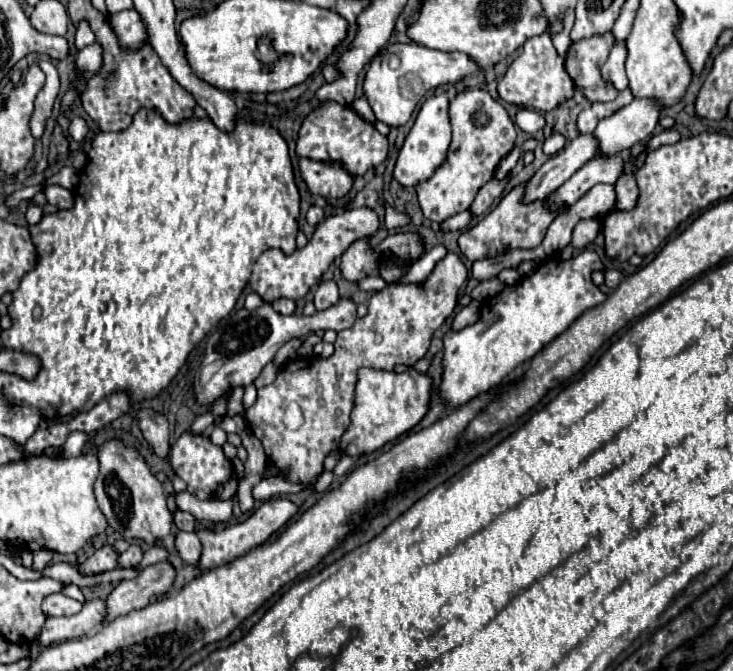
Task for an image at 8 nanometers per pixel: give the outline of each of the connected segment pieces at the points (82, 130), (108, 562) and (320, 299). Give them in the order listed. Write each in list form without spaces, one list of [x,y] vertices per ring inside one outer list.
[[[75,118],[75,120],[71,122],[71,126],[69,126],[69,136],[71,136],[73,140],[81,142],[81,140],[85,138],[85,134],[87,134],[87,124],[85,124],[85,120]]]
[[[105,544],[103,548],[99,548],[93,556],[89,556],[83,564],[79,564],[79,570],[81,572],[93,572],[93,574],[97,574],[97,572],[105,572],[105,570],[113,570],[113,568],[117,568],[117,556],[119,556],[119,552],[111,546],[111,544]]]
[[[333,280],[321,282],[319,288],[317,288],[317,292],[315,292],[315,300],[313,300],[313,302],[315,302],[315,308],[317,308],[317,310],[327,310],[329,306],[337,304],[337,300],[339,300],[337,284],[335,284]]]

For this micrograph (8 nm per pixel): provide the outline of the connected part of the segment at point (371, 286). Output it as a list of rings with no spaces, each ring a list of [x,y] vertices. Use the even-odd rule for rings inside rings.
[[[369,276],[369,278],[365,278],[365,280],[359,282],[361,290],[373,290],[373,292],[383,290],[385,286],[387,286],[387,282],[383,278],[379,278],[379,276]]]

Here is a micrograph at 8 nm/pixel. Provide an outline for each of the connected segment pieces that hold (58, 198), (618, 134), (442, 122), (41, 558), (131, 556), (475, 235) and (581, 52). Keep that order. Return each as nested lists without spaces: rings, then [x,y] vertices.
[[[47,186],[45,196],[47,196],[49,204],[55,204],[59,208],[71,208],[71,204],[73,204],[71,190],[65,190],[61,186]]]
[[[635,98],[631,104],[599,122],[593,132],[599,140],[599,150],[603,154],[613,154],[649,138],[659,124],[663,110],[665,108],[657,108],[653,100]]]
[[[431,96],[423,102],[415,124],[411,128],[411,132],[407,134],[399,156],[397,156],[397,164],[393,170],[393,178],[401,184],[401,186],[417,186],[419,182],[427,180],[429,176],[433,176],[433,172],[445,162],[449,144],[451,144],[451,124],[449,124],[449,112],[447,112],[449,100],[447,96]]]
[[[39,550],[39,552],[33,552],[33,566],[31,570],[37,570],[37,572],[43,572],[51,560],[53,552],[51,550]]]
[[[131,544],[129,550],[125,550],[125,552],[119,556],[119,566],[123,566],[123,568],[133,568],[133,566],[137,566],[137,564],[141,562],[141,558],[143,558],[141,546],[139,546],[139,544]]]
[[[525,184],[515,186],[507,196],[503,196],[503,200],[493,208],[493,212],[489,212],[473,228],[461,234],[459,248],[471,262],[495,258],[517,248],[537,248],[543,242],[551,222],[567,210],[567,206],[561,206],[557,208],[557,212],[549,212],[549,208],[545,208],[545,200],[541,200],[541,204],[525,204],[521,196],[525,196]]]
[[[605,32],[605,36],[589,36],[585,40],[577,40],[571,44],[565,56],[565,70],[575,82],[577,90],[593,104],[593,102],[611,102],[619,96],[617,88],[603,80],[601,66],[605,64],[609,50],[613,46],[613,34]]]

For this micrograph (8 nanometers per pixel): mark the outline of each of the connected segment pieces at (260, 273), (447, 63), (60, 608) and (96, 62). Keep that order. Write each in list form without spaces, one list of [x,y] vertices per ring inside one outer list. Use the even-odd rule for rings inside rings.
[[[353,208],[353,210],[345,210],[343,214],[329,216],[315,226],[315,232],[307,242],[307,246],[301,250],[295,250],[291,256],[285,256],[281,250],[269,250],[261,254],[253,264],[249,286],[265,302],[273,302],[275,298],[281,298],[281,296],[291,300],[301,300],[309,292],[309,288],[319,282],[319,278],[333,264],[333,260],[345,252],[345,248],[349,248],[355,240],[363,236],[375,234],[377,228],[379,228],[379,218],[369,208]]]
[[[391,44],[371,60],[363,88],[377,120],[387,126],[403,126],[427,90],[445,82],[459,82],[467,76],[479,74],[479,70],[479,64],[463,52],[441,52],[421,44]]]
[[[51,594],[43,600],[41,608],[47,616],[71,616],[71,614],[81,612],[83,604],[65,594]]]
[[[95,42],[95,44],[87,46],[87,48],[83,48],[83,50],[77,54],[75,64],[77,64],[77,68],[87,70],[89,76],[97,74],[97,72],[101,70],[101,46]]]

